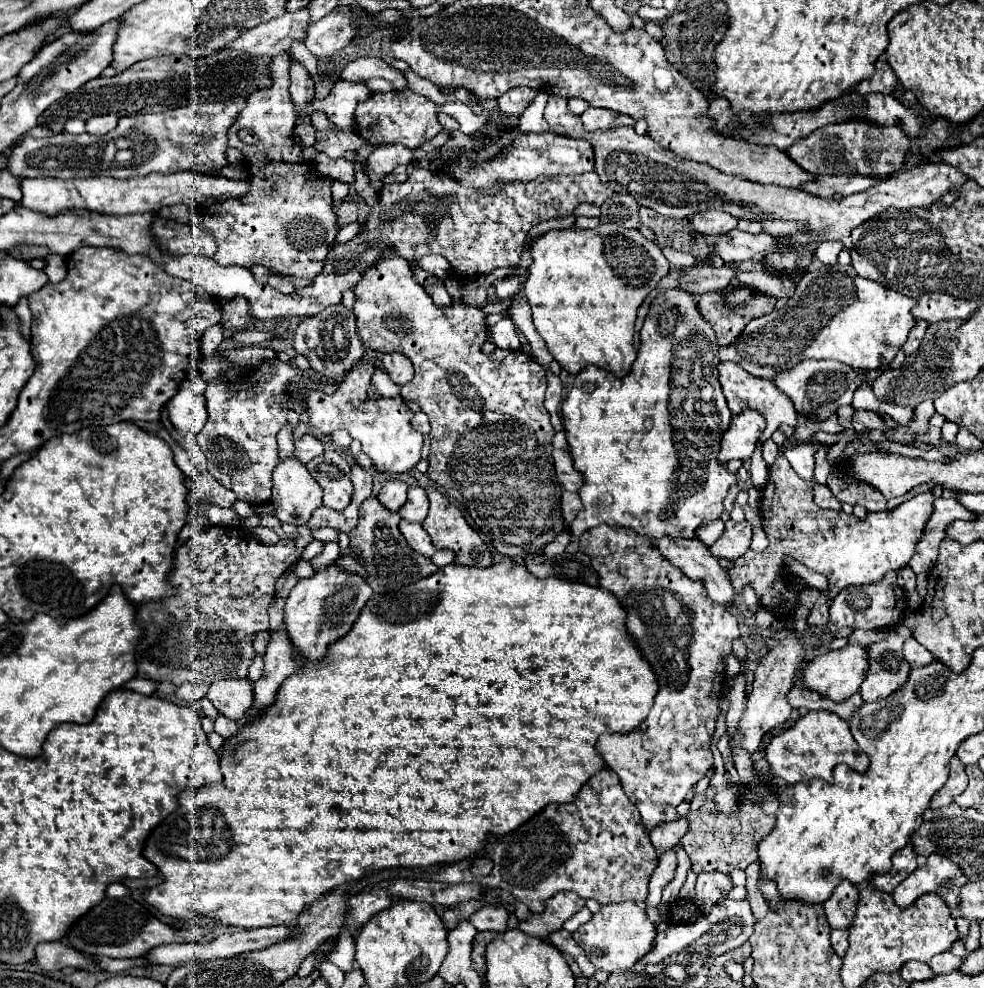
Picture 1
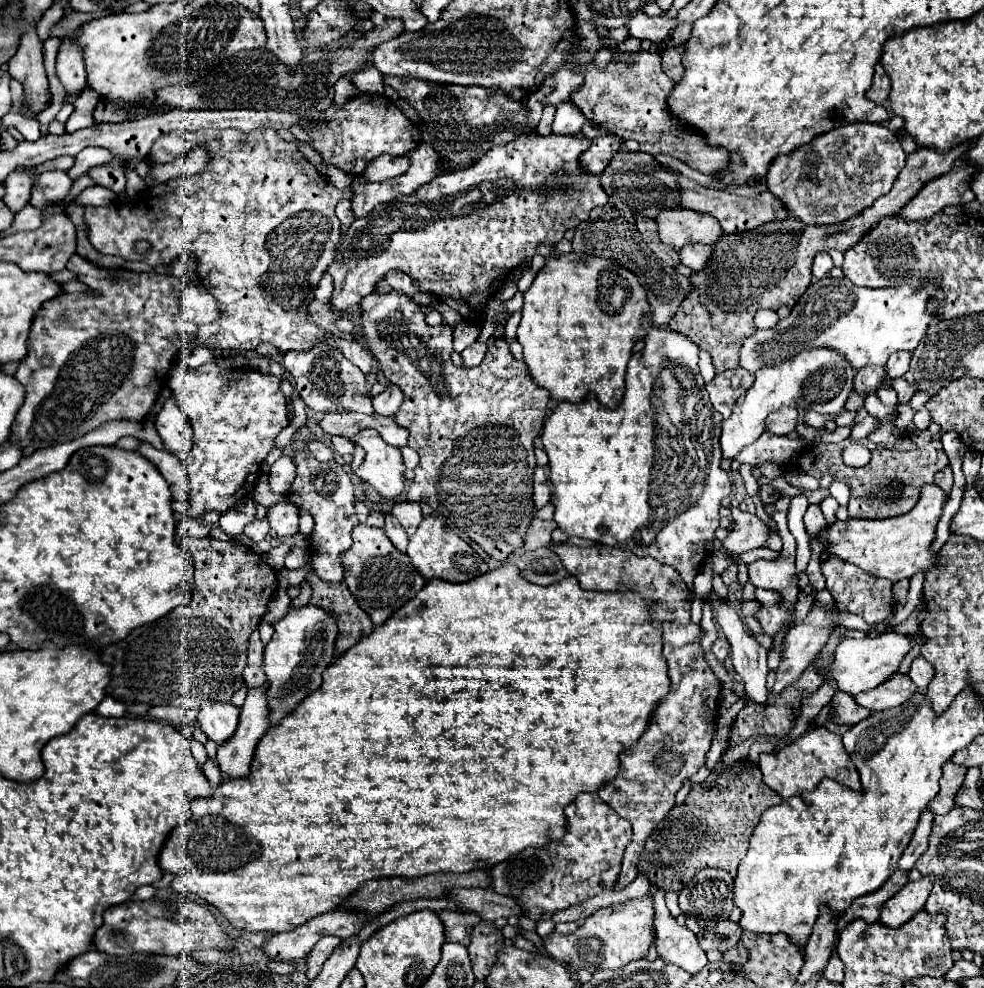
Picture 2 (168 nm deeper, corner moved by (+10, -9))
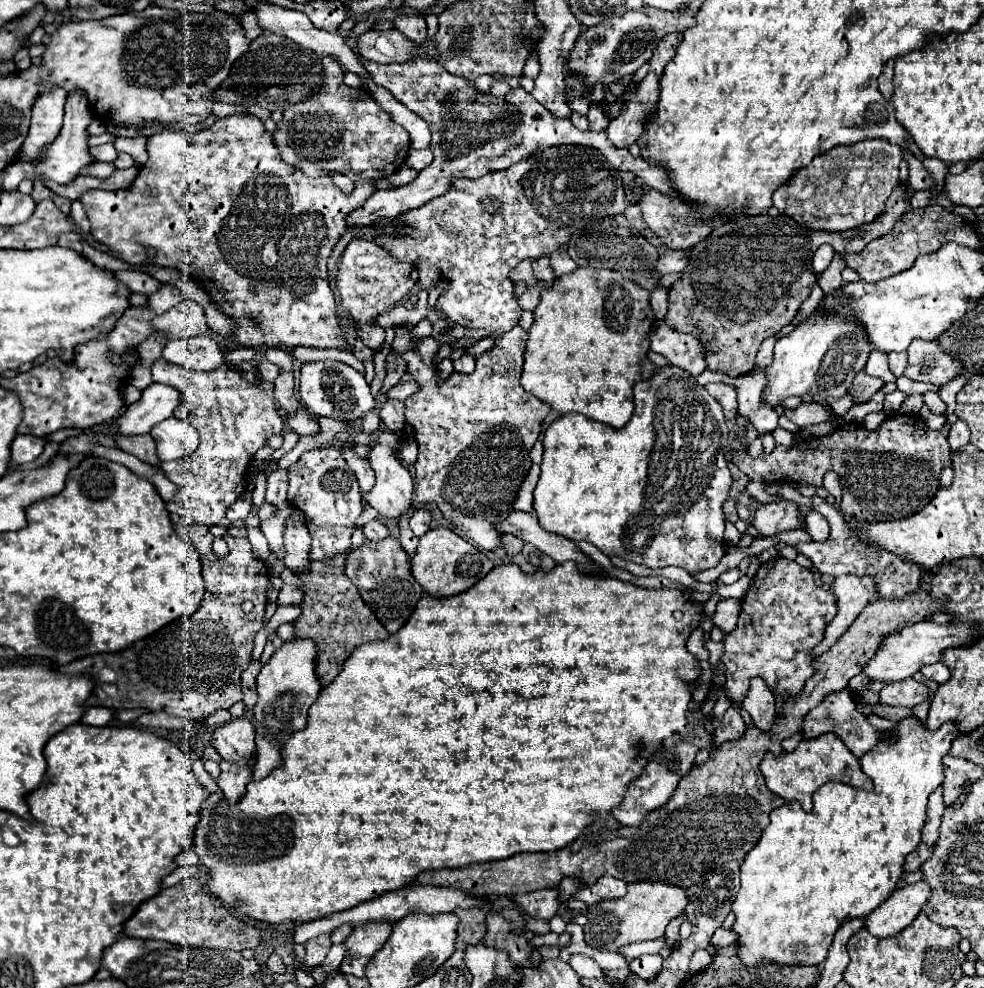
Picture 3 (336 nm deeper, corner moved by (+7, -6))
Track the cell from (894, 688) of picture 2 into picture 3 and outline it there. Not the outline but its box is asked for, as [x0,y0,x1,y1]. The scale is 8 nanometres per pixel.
[880,679,930,707]

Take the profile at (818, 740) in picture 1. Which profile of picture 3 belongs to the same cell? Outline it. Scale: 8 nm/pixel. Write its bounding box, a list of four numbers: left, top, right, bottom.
[760,733,866,813]

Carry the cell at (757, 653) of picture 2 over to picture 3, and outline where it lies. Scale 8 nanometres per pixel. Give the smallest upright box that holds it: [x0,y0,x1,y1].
[742,677,774,731]

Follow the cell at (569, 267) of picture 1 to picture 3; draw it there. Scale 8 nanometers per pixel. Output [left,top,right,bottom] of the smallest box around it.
[520,267,656,429]

